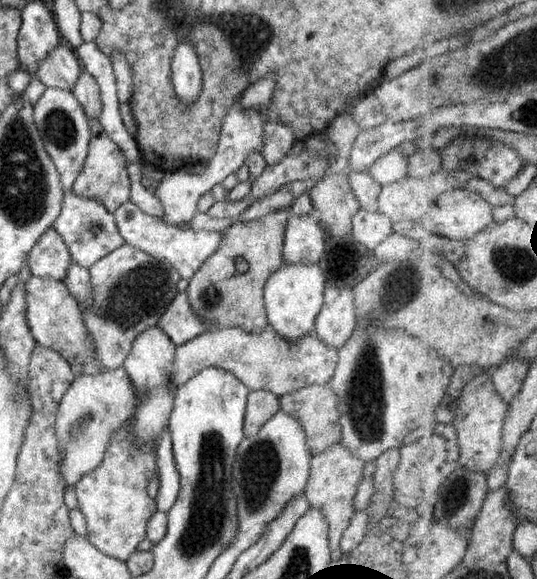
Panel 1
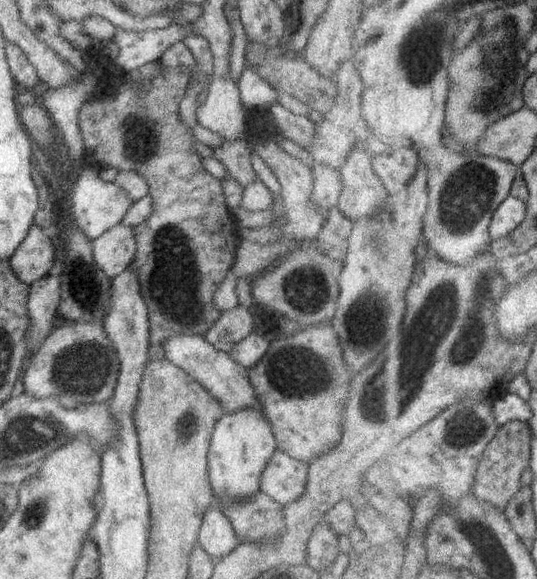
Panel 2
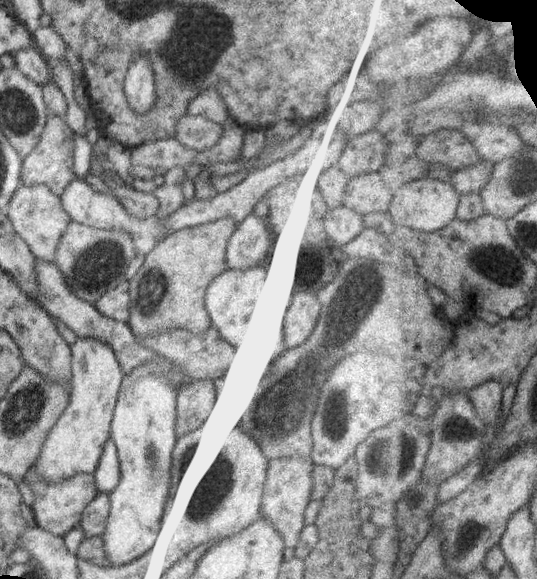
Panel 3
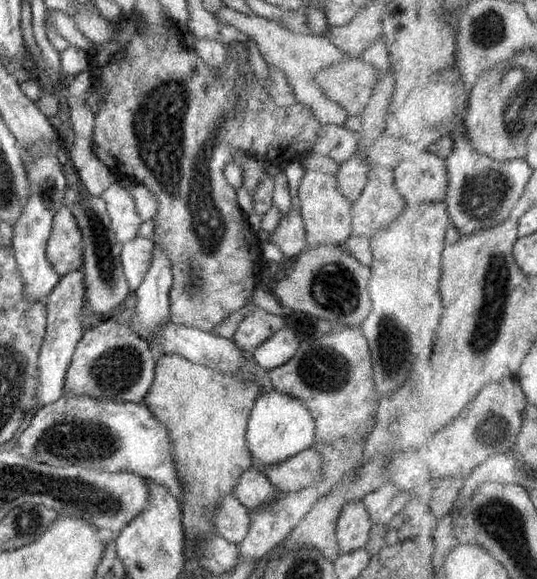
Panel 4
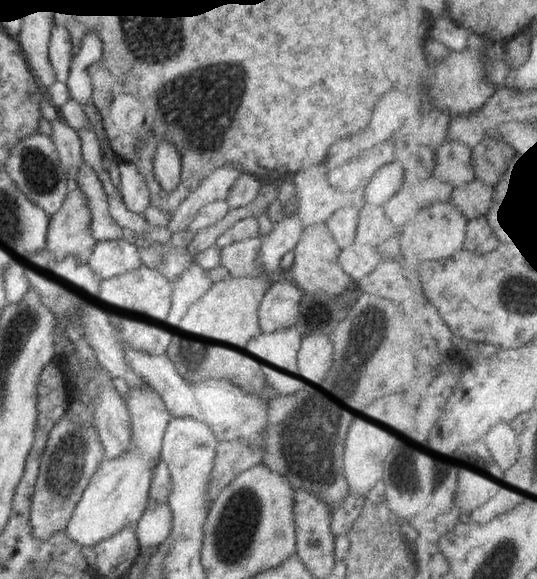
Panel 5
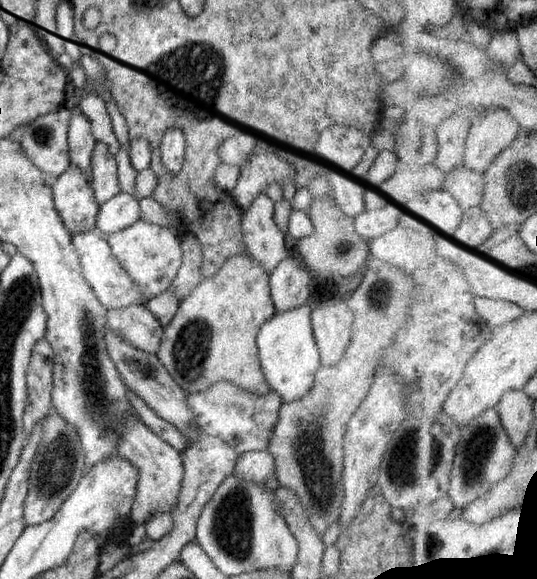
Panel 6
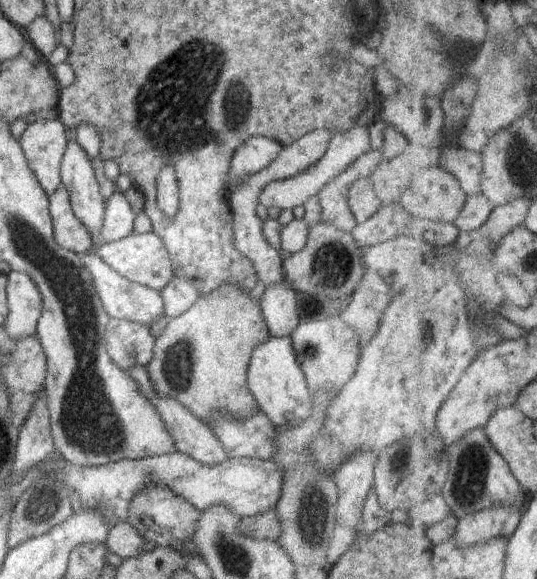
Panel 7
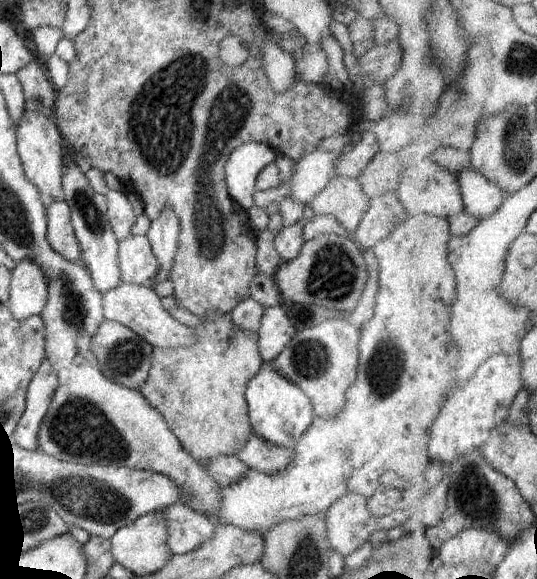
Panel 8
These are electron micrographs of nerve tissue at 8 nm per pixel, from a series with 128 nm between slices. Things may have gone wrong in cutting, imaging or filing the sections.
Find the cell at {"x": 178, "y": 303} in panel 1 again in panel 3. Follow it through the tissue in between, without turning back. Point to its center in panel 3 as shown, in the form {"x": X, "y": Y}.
{"x": 116, "y": 305}

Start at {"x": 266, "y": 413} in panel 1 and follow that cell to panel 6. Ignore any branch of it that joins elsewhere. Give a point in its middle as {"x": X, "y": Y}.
{"x": 207, "y": 463}

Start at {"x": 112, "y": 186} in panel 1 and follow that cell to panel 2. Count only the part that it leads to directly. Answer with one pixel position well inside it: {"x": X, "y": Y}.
{"x": 31, "y": 262}

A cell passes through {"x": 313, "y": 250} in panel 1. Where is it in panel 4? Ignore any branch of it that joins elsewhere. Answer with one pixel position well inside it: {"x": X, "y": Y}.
{"x": 279, "y": 349}

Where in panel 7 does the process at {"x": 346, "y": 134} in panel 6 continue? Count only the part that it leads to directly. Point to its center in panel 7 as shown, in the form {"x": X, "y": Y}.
{"x": 347, "y": 147}

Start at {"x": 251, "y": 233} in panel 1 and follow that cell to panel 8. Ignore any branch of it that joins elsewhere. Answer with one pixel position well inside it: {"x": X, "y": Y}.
{"x": 201, "y": 391}

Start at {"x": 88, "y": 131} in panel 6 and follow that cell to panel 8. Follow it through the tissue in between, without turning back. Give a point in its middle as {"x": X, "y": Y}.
{"x": 89, "y": 217}

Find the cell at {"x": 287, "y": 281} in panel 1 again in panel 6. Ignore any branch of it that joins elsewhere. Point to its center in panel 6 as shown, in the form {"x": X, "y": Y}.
{"x": 287, "y": 352}

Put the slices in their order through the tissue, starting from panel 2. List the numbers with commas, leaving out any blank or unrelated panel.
2, 4, 8, 7, 6, 5, 3, 1

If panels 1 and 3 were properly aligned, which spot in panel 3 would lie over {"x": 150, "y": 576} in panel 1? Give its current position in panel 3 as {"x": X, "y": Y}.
{"x": 93, "y": 554}

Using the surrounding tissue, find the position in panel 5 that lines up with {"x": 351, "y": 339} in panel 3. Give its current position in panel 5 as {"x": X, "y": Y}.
{"x": 365, "y": 373}

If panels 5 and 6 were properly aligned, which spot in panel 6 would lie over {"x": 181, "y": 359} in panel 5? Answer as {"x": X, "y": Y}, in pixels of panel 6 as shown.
{"x": 179, "y": 350}

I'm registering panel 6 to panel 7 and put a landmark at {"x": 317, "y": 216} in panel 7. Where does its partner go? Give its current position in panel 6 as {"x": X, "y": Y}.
{"x": 322, "y": 207}

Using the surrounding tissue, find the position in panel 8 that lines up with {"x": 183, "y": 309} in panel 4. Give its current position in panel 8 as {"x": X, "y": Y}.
{"x": 182, "y": 309}

